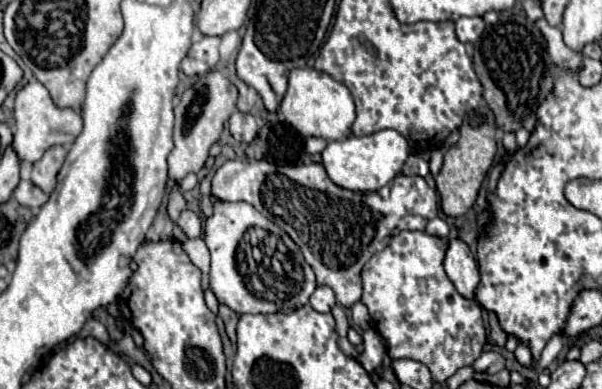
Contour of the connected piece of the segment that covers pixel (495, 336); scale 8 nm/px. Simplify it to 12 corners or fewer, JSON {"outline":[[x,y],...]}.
{"outline":[[490,314],[488,344],[504,346],[506,332],[500,328],[494,314]]}

